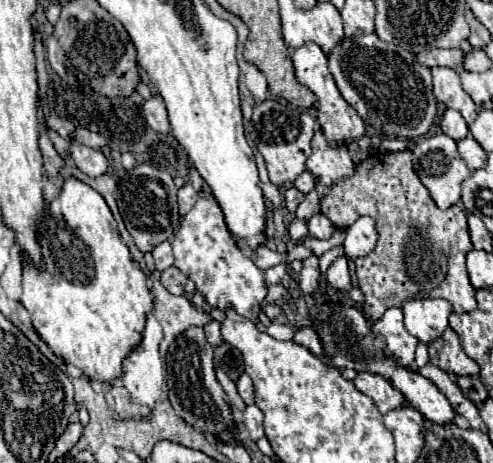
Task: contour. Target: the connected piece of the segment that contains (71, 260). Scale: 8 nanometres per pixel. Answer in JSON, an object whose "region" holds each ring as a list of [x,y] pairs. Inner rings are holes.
{"region":[[[75,176],[65,178],[65,184],[63,184],[59,196],[57,196],[55,200],[51,200],[49,206],[45,208],[45,214],[41,216],[41,220],[39,220],[39,224],[37,224],[37,234],[39,234],[41,254],[43,254],[43,266],[37,268],[33,262],[29,262],[29,260],[25,258],[25,252],[21,252],[21,256],[23,256],[23,286],[21,286],[21,288],[23,288],[23,294],[21,294],[21,304],[23,304],[23,306],[27,308],[27,312],[31,314],[33,326],[37,328],[39,336],[47,342],[47,346],[55,352],[55,356],[63,358],[67,364],[73,364],[73,366],[81,368],[89,378],[93,378],[93,380],[97,380],[97,382],[111,382],[111,380],[121,378],[121,376],[123,376],[123,366],[121,366],[121,364],[123,364],[123,358],[125,358],[127,352],[131,352],[131,350],[141,342],[141,338],[143,338],[145,316],[147,316],[149,310],[153,310],[153,296],[151,296],[151,292],[149,292],[149,288],[147,288],[147,284],[145,284],[147,276],[145,276],[137,266],[133,268],[133,258],[131,258],[131,254],[129,254],[129,248],[127,248],[127,246],[121,242],[121,238],[119,238],[117,222],[115,222],[115,218],[113,218],[107,202],[105,202],[105,198],[103,198],[97,190],[93,190],[91,186],[87,186],[85,182],[77,180]]]}

